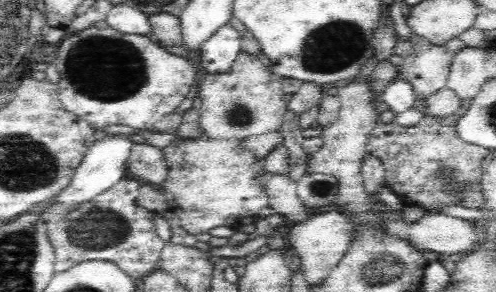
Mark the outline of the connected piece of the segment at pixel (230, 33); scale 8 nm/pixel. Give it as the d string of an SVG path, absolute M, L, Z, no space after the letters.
M224 25L212 33L208 41L200 47L202 67L208 73L228 73L232 61L242 53L242 37L232 25Z

